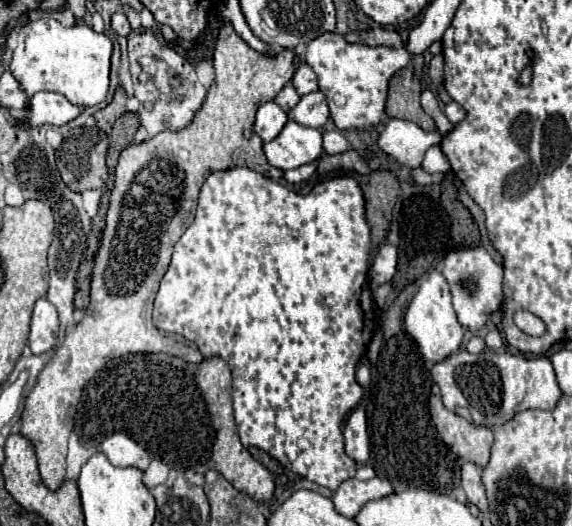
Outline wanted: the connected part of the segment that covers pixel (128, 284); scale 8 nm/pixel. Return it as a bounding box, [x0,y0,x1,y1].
[20,21,296,489]

